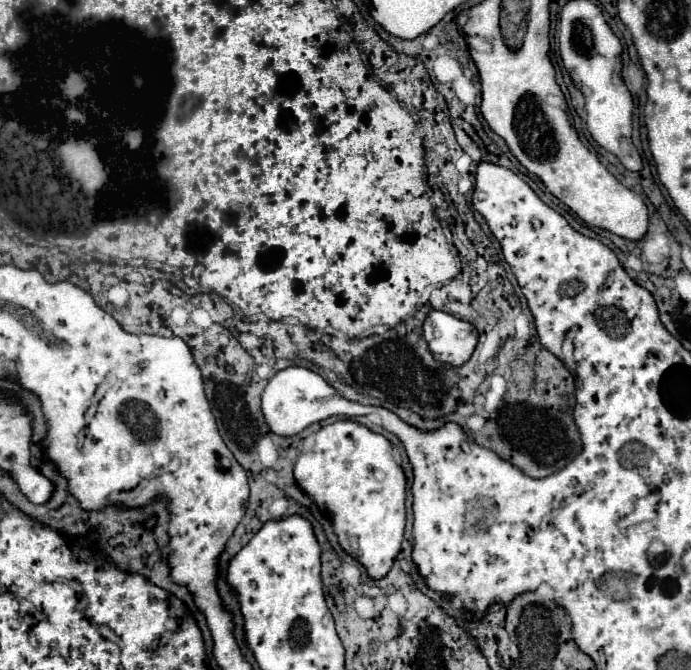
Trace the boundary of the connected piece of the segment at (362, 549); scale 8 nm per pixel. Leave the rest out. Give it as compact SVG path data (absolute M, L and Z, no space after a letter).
M340 419L316 435L314 451L300 455L294 477L316 505L330 513L342 549L356 557L372 579L382 579L404 539L406 473L392 455L392 443L358 421Z

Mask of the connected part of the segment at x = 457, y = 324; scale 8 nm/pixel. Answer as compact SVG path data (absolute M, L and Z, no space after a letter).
M430 311L424 321L424 339L434 359L462 365L470 359L478 337L470 323L442 311Z

